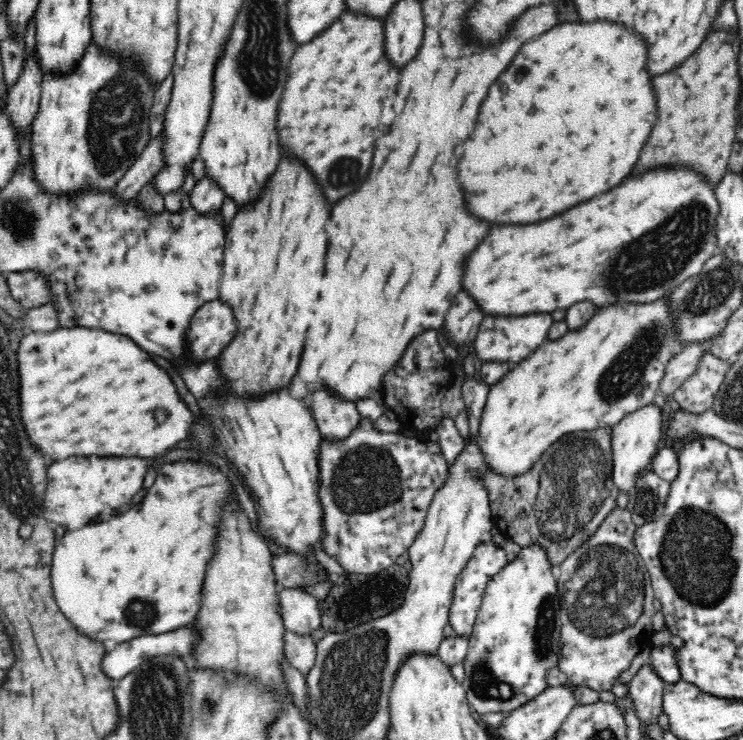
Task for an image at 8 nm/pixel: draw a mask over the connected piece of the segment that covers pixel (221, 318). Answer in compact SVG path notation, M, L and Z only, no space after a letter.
M219 298L203 304L190 319L185 350L190 362L217 358L237 333L232 309Z

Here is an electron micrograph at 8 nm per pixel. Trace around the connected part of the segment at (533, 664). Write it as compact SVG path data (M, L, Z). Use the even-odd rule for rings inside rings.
M530 544L530 546L522 546L519 555L512 562L506 564L498 574L492 576L492 580L486 585L484 598L474 623L473 632L469 637L467 656L463 661L465 676L462 685L466 692L467 702L472 707L472 710L474 709L479 715L497 712L510 714L519 707L525 706L528 702L536 699L536 696L545 692L549 687L546 680L548 671L552 668L557 668L558 660L561 656L561 627L563 624L560 610L560 595L553 570L554 566L550 564L543 548L537 544Z

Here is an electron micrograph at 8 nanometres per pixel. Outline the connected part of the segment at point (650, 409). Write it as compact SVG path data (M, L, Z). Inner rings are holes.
M654 403L630 412L623 420L612 428L611 453L613 456L612 480L620 492L628 493L636 486L636 481L647 470L654 455L662 445L662 425L664 416L662 409Z

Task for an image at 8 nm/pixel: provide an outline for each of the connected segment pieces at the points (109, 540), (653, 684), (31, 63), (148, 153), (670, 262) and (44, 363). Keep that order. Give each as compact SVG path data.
M198 459L200 464L192 464L192 462L176 462L176 464L164 464L162 468L160 468L160 474L158 474L158 478L156 478L156 482L154 482L154 486L148 490L148 494L144 496L144 500L138 504L138 506L132 506L128 512L124 512L124 514L120 514L120 516L112 516L112 518L106 521L106 524L94 524L94 526L88 526L88 528L84 528L84 530L74 530L74 531L66 531L66 533L62 536L62 538L58 539L55 544L52 564L51 564L51 576L52 576L52 588L53 588L53 595L55 601L58 602L58 606L60 606L60 612L62 614L66 614L66 618L76 626L76 631L80 632L80 634L84 634L84 637L88 636L88 639L92 641L96 640L102 644L108 645L116 645L121 643L128 643L130 640L136 639L138 636L145 636L146 634L156 635L156 634L164 634L168 632L173 632L179 630L180 628L186 627L188 624L196 618L198 614L200 605L201 605L201 598L203 593L203 582L206 576L206 569L209 560L212 558L212 555L215 551L215 536L217 535L217 524L218 518L221 519L220 510L224 510L222 506L226 504L226 509L228 508L228 504L232 499L236 499L236 492L232 490L232 486L230 481L228 481L228 477L224 476L224 474L220 474L220 470L218 468L214 468L210 464L202 464L202 461Z
M650 662L628 683L629 694L641 724L658 720L663 712L664 681L654 673Z
M34 50L31 57L26 62L23 61L20 78L16 80L14 86L9 87L7 96L5 112L19 132L19 136L24 136L26 128L33 124L38 112L43 76Z
M161 132L150 139L144 151L130 167L124 177L113 187L113 194L119 200L137 198L142 186L153 181L158 171L164 166L164 146Z
M676 168L676 170L654 170L654 172L646 172L638 178L632 178L630 182L612 188L612 192L606 192L600 198L592 198L586 204L580 204L568 212L564 212L562 216L556 216L552 220L544 220L538 224L528 224L528 226L500 226L500 228L492 228L488 232L488 236L482 240L482 244L468 256L466 264L464 264L464 280L462 280L461 288L475 300L475 303L481 308L485 316L524 316L524 314L538 314L538 312L554 312L554 310L568 310L572 304L589 300L593 302L597 308L604 306L614 306L614 304L646 304L654 302L654 300L662 299L665 292L677 288L683 284L688 278L700 274L704 263L717 254L716 246L716 218L720 214L720 206L718 204L716 190L714 185L710 185L702 175L698 175L696 171L684 168Z
M60 327L54 332L26 331L16 354L20 368L22 424L30 442L52 460L92 454L154 458L180 440L186 440L190 434L194 416L178 398L172 378L128 336L82 327Z

